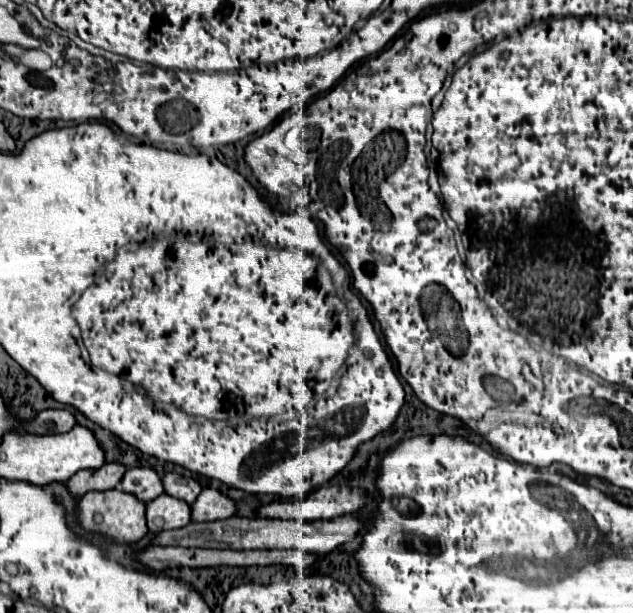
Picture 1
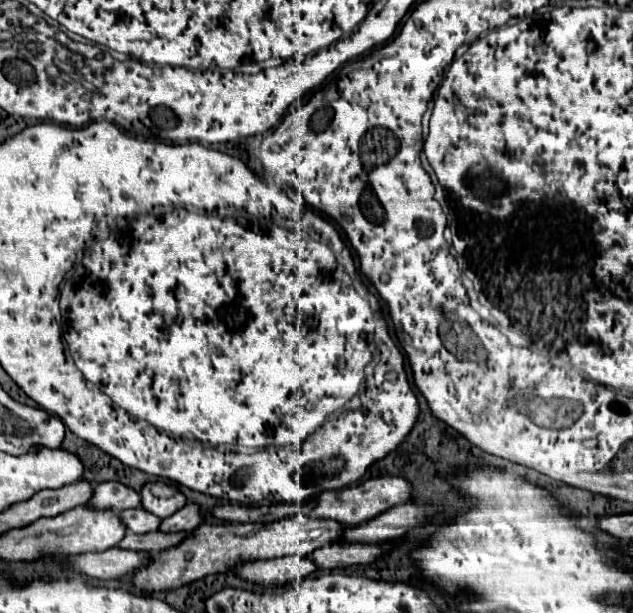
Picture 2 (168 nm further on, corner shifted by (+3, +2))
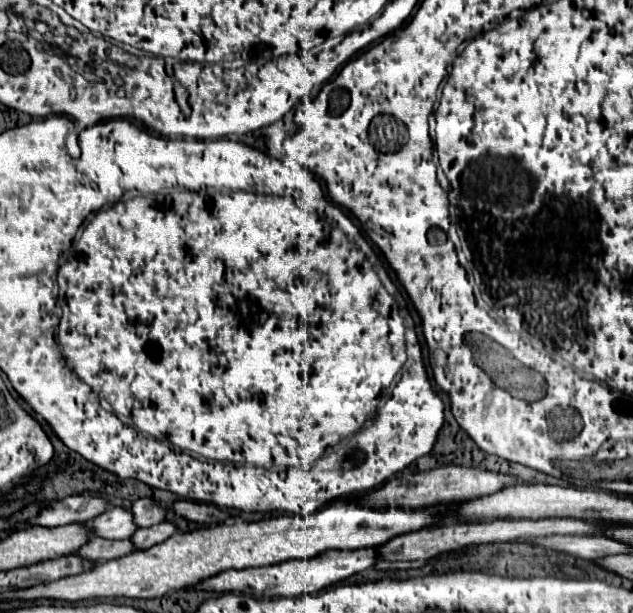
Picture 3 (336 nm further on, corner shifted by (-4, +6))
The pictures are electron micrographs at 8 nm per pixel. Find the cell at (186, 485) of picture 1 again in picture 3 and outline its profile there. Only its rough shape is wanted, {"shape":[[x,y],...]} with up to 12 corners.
{"shape":[[138,499],[132,519],[138,527],[162,523],[166,509],[154,499]]}

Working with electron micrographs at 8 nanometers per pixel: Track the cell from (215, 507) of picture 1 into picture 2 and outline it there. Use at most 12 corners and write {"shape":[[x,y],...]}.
{"shape":[[199,503],[163,519],[161,531],[193,531],[203,523]]}

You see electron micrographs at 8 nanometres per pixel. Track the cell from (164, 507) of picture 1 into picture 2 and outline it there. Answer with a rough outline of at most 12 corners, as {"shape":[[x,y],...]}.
{"shape":[[143,509],[121,511],[133,533],[159,529],[161,519]]}

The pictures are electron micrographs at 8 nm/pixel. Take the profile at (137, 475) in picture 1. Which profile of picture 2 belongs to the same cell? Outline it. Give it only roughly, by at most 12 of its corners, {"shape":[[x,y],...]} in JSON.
{"shape":[[103,481],[89,501],[99,509],[141,507],[139,493],[119,481]]}

